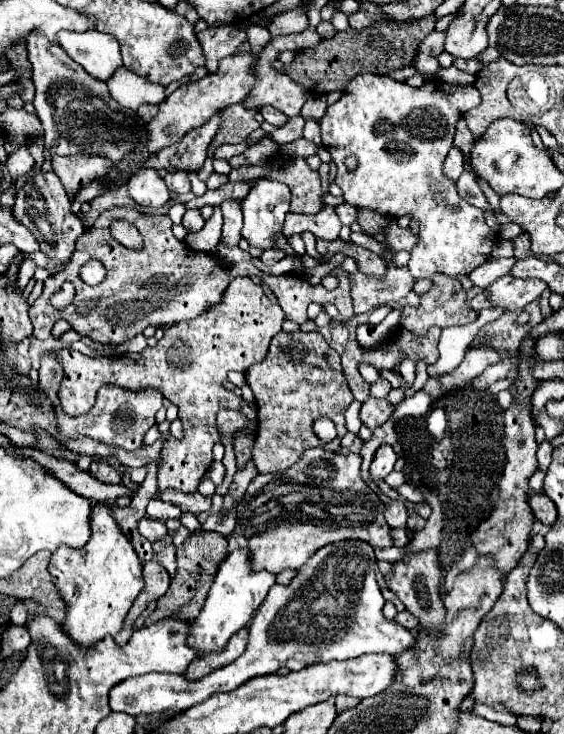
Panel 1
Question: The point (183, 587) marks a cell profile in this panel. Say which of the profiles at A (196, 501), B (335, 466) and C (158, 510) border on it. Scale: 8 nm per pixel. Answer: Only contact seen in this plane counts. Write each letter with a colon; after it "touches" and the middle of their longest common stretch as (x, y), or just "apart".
A: apart
B: touches (227, 545)
C: apart

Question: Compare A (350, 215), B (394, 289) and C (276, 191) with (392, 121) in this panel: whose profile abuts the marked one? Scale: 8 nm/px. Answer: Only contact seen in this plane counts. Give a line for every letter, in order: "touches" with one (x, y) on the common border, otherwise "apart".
A: touches (351, 205)
B: touches (410, 273)
C: apart

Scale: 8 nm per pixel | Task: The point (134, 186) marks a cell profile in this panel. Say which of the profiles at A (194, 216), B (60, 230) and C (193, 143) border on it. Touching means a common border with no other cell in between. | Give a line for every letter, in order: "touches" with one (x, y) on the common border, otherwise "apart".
A: apart
B: apart
C: touches (150, 167)

